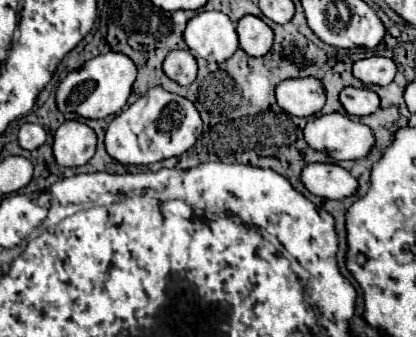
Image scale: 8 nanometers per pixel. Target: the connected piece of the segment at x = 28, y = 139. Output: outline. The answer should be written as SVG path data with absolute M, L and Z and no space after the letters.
M23 123L19 129L19 145L27 151L35 151L45 143L45 129L37 123Z

